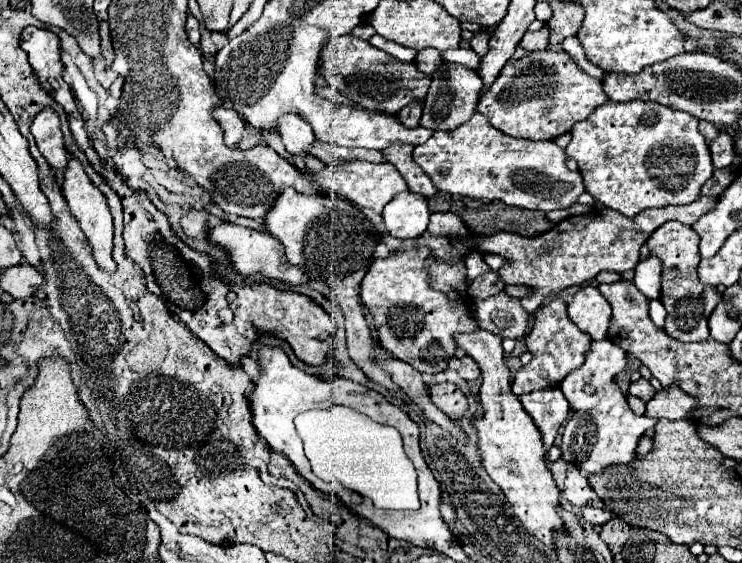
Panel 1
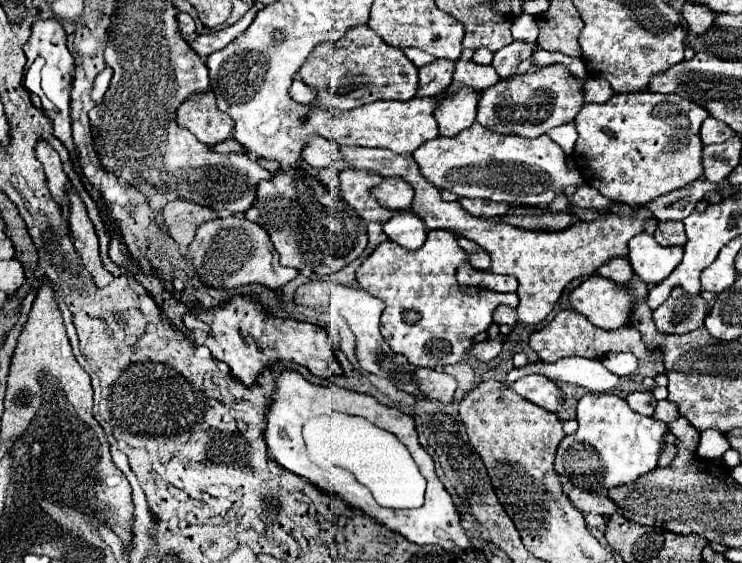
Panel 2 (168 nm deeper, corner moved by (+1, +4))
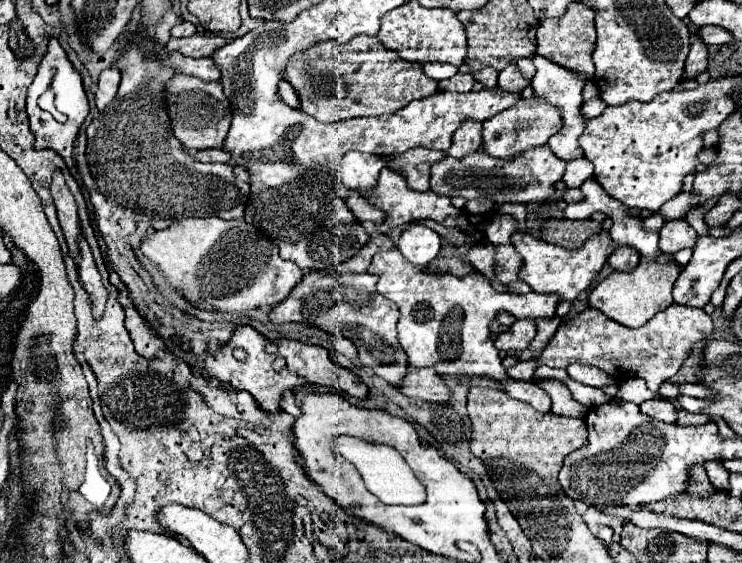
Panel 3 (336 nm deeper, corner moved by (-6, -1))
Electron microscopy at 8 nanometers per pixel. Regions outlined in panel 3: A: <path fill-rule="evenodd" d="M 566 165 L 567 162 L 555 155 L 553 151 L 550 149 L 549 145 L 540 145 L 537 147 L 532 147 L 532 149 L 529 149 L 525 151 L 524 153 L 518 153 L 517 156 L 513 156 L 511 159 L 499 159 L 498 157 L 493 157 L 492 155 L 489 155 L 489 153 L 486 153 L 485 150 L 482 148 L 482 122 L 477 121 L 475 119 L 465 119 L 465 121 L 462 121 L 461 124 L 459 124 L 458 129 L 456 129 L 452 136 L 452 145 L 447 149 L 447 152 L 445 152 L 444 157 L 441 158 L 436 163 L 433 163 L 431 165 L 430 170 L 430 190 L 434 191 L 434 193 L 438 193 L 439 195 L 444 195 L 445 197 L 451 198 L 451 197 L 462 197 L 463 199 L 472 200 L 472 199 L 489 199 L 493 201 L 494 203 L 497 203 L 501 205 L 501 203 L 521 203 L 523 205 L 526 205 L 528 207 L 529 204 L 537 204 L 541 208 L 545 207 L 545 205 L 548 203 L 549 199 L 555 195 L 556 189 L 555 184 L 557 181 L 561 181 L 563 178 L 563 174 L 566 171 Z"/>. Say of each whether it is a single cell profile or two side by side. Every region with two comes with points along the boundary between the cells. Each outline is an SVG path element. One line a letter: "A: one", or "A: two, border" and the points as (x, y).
A: two, border (481, 148), (469, 151), (460, 158), (445, 153)

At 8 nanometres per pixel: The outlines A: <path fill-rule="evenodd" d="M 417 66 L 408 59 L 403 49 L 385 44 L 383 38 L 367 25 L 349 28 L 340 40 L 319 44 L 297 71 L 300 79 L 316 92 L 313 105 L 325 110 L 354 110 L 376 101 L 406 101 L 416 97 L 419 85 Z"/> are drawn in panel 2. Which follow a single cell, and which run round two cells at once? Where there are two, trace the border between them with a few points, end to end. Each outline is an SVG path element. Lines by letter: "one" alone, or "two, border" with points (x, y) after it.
A: one

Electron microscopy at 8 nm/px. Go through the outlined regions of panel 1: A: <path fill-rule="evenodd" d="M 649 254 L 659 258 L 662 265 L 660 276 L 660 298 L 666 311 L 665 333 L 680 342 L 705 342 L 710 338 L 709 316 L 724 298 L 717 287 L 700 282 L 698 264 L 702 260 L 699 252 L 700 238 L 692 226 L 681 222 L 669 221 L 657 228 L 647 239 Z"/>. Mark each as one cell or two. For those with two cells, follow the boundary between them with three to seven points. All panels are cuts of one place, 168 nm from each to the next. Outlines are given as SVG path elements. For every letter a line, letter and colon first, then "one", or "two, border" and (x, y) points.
A: one

